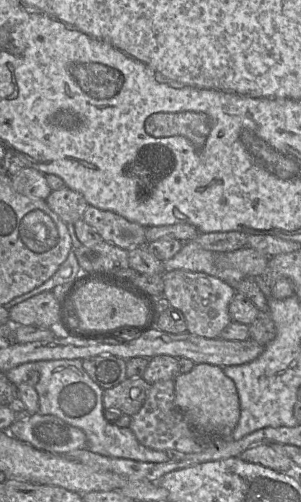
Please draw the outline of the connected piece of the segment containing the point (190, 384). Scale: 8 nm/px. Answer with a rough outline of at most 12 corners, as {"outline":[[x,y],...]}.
{"outline":[[195,364],[174,378],[192,427],[228,438],[240,418],[222,368]]}

